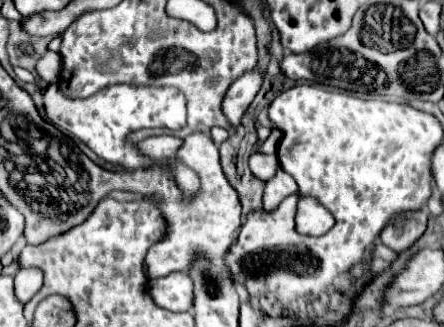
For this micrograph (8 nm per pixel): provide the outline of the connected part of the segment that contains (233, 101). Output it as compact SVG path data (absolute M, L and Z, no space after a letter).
M257 68L245 72L241 78L235 80L235 84L231 84L223 100L223 112L233 128L239 126L241 116L245 114L245 110L249 108L261 86L263 86L263 72Z

